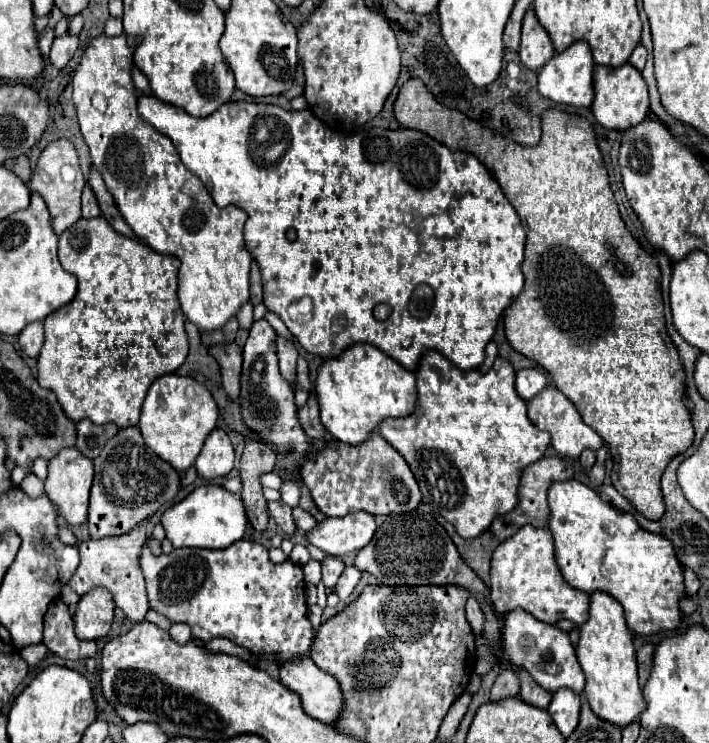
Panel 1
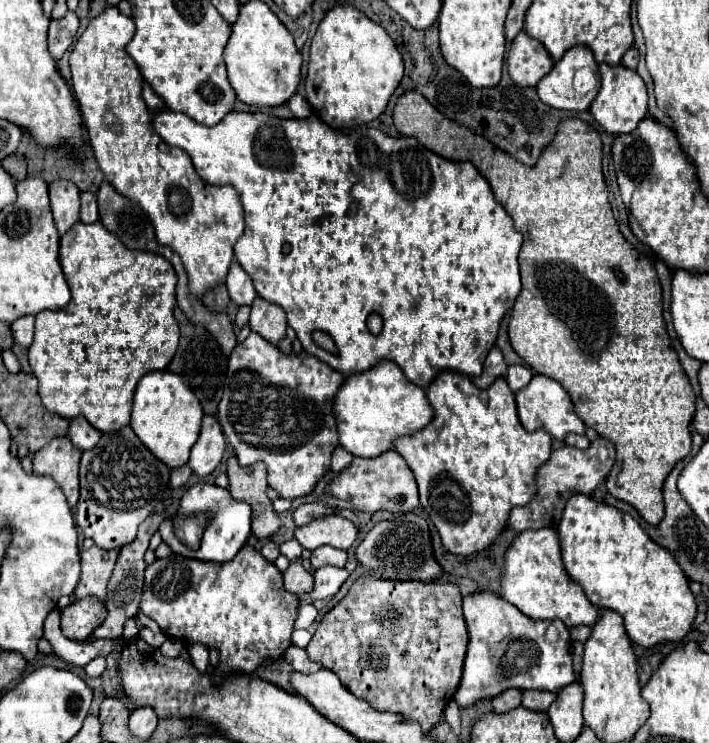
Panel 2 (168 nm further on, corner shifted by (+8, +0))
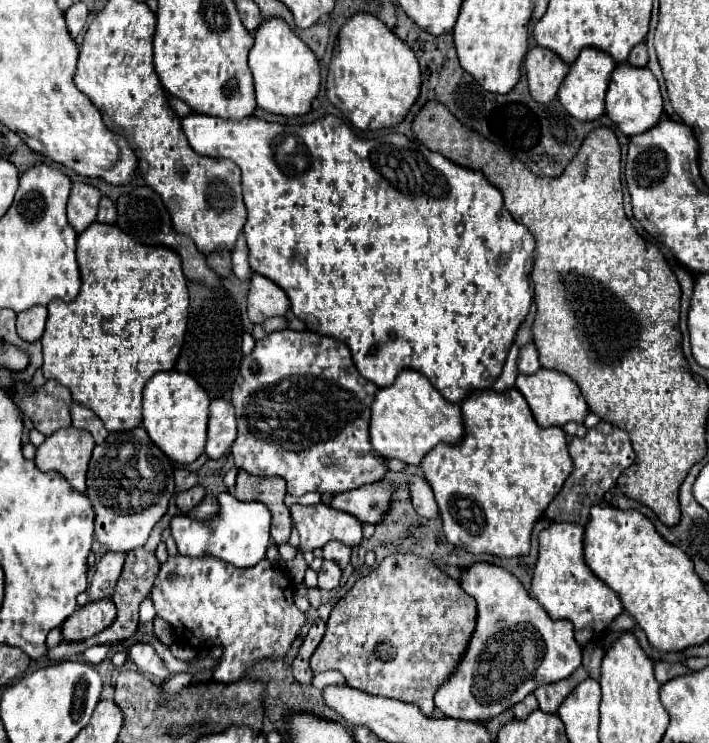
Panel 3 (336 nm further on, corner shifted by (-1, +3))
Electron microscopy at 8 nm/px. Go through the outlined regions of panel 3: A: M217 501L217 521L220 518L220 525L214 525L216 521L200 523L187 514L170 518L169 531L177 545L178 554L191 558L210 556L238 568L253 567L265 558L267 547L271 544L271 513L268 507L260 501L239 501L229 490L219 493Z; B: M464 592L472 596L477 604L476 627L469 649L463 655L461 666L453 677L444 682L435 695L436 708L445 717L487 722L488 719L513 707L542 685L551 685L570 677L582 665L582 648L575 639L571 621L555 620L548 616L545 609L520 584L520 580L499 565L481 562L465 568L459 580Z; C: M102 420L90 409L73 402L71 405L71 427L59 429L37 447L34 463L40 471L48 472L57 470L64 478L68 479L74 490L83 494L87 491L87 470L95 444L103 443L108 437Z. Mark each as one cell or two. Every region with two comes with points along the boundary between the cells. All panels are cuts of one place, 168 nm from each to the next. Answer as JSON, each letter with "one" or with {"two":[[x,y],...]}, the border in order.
{"A":"one","B":"one","C":{"two":[[71,426],[87,430],[95,443]]}}

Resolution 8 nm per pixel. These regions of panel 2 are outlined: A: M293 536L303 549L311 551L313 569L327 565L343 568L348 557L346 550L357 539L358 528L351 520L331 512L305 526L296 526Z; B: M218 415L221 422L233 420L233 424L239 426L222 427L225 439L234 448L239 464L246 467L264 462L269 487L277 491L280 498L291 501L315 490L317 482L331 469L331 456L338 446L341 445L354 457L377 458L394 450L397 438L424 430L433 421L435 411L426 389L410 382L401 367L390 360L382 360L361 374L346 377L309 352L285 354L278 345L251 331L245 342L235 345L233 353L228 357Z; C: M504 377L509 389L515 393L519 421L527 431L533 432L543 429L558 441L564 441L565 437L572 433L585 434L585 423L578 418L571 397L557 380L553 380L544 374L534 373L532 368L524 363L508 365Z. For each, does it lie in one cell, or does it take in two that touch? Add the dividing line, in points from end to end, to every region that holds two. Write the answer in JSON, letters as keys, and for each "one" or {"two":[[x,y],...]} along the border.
{"A":{"two":[[345,550],[324,544],[311,551]]},"B":{"two":[[346,377],[332,401],[337,441],[340,444]]},"C":{"two":[[534,373],[527,385],[514,392]]}}

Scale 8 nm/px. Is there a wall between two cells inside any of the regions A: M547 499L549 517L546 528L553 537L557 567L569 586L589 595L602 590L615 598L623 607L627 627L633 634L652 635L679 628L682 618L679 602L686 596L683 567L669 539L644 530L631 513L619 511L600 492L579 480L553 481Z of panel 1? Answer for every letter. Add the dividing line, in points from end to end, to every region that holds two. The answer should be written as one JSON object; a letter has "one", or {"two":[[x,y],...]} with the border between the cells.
{"A":"one"}

